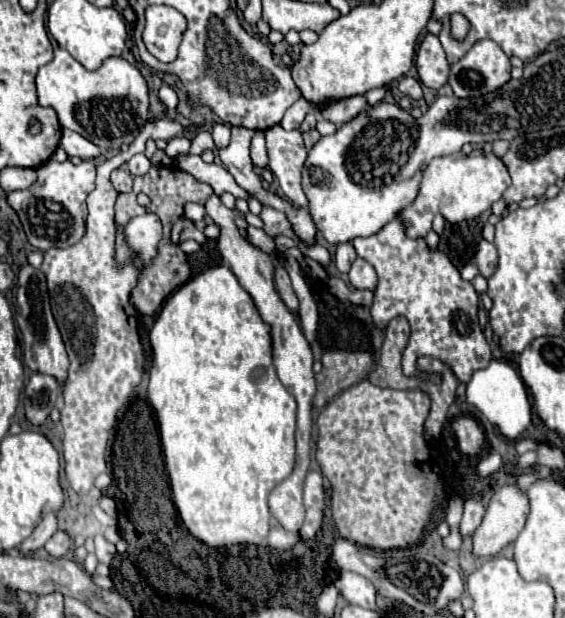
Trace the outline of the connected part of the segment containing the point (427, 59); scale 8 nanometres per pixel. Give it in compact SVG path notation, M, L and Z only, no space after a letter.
M432 34L424 36L416 54L416 70L422 84L432 90L438 90L448 82L450 64L446 60L444 48L438 36L432 36Z

